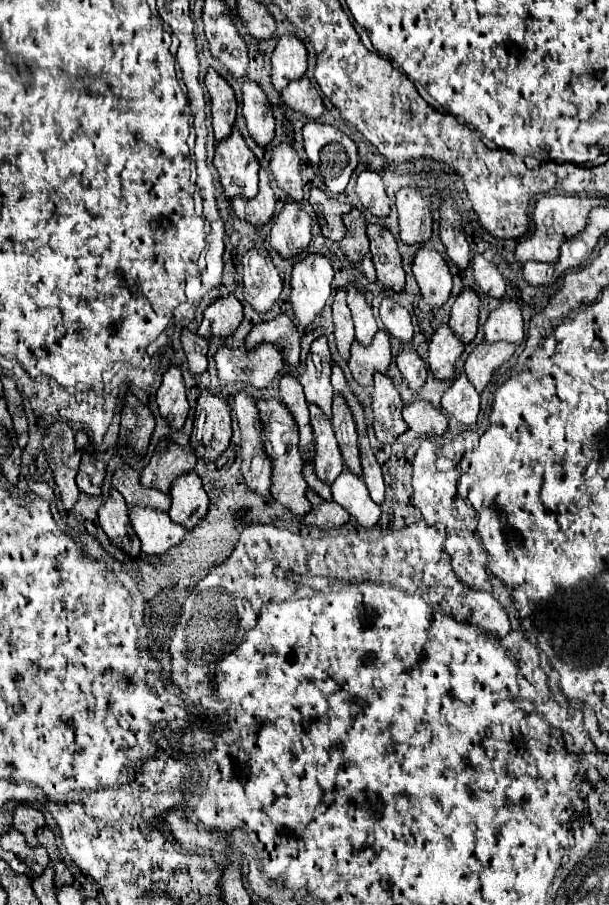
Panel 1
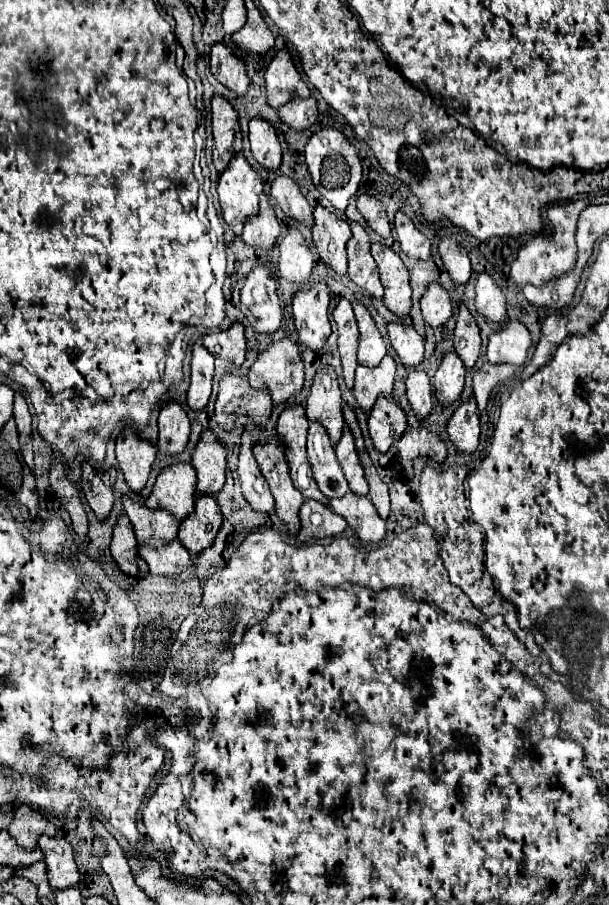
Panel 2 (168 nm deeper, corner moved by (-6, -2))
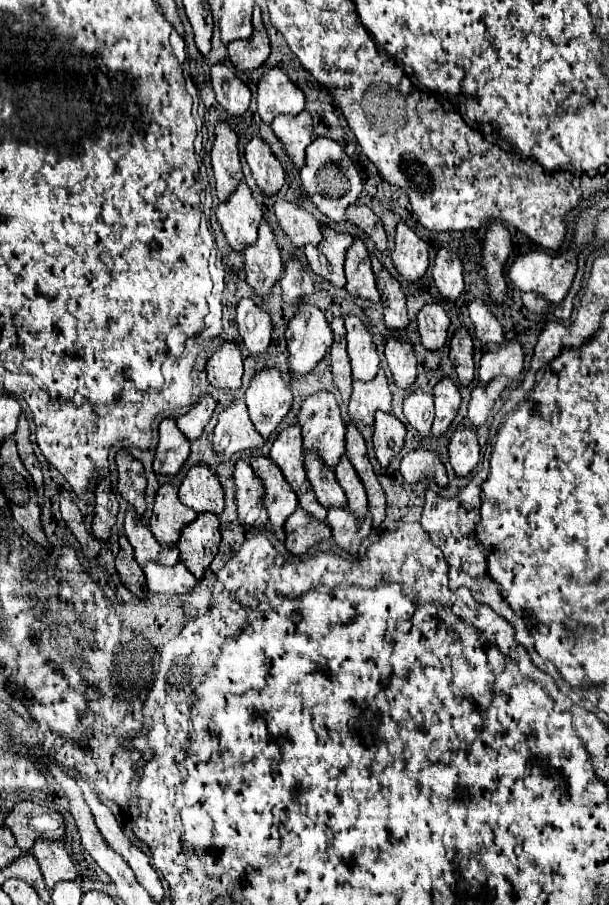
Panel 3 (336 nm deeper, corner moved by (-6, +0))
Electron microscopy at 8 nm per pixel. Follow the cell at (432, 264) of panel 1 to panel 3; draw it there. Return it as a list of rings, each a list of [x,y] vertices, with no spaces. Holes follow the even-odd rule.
[[[428,303],[420,309],[416,317],[416,327],[418,327],[420,343],[428,351],[438,351],[448,337],[450,319],[440,303]]]

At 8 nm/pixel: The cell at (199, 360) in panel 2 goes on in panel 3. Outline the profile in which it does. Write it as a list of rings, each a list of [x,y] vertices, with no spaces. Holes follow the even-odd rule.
[[[204,395],[198,405],[194,405],[188,413],[184,413],[176,419],[178,429],[188,437],[188,441],[196,441],[204,433],[204,427],[208,425],[208,421],[214,413],[214,407],[216,405],[214,405],[212,395]]]

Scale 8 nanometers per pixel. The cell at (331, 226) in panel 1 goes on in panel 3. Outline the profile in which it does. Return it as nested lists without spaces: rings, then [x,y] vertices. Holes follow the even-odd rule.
[[[322,227],[324,239],[320,245],[308,245],[306,247],[306,261],[308,267],[312,269],[314,275],[324,277],[330,281],[334,287],[342,289],[344,287],[344,259],[346,259],[346,249],[352,245],[352,235],[348,233],[336,233],[330,227]]]

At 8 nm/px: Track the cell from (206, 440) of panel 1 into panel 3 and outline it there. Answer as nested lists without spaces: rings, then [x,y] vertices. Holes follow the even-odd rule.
[[[208,465],[190,467],[178,495],[180,501],[196,513],[220,515],[224,511],[224,489]]]

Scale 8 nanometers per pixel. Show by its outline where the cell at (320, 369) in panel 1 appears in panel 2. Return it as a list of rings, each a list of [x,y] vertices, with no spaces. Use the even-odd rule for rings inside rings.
[[[324,365],[316,371],[312,391],[306,401],[306,417],[310,421],[320,421],[326,427],[332,443],[338,443],[344,427],[344,417],[336,369],[332,365]]]

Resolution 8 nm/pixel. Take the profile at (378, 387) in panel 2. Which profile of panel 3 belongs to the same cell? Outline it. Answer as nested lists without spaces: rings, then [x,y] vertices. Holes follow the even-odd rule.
[[[382,369],[378,371],[376,379],[368,383],[354,381],[354,391],[348,405],[348,413],[352,421],[360,421],[368,427],[374,425],[376,411],[392,413],[392,393],[388,389],[388,379]]]

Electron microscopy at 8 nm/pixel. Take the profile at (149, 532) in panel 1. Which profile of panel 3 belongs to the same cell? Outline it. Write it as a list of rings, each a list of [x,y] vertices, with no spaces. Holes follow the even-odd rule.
[[[148,563],[144,567],[144,575],[150,593],[160,593],[168,597],[190,593],[198,585],[196,577],[192,577],[192,573],[188,573],[188,569],[182,563],[176,563],[174,567]]]

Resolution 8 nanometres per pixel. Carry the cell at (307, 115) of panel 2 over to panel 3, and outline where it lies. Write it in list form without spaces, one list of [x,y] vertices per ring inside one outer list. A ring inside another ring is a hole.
[[[308,111],[296,117],[276,117],[272,121],[272,131],[276,139],[282,143],[286,155],[294,161],[298,169],[306,165],[306,147],[312,143],[312,117]]]

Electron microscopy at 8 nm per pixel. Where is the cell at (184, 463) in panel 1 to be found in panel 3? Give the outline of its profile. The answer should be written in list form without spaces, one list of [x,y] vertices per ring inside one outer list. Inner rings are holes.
[[[166,483],[160,487],[154,503],[154,513],[150,517],[150,531],[156,541],[164,547],[174,547],[180,539],[182,529],[198,517],[196,511],[184,507],[178,499],[178,487]]]

